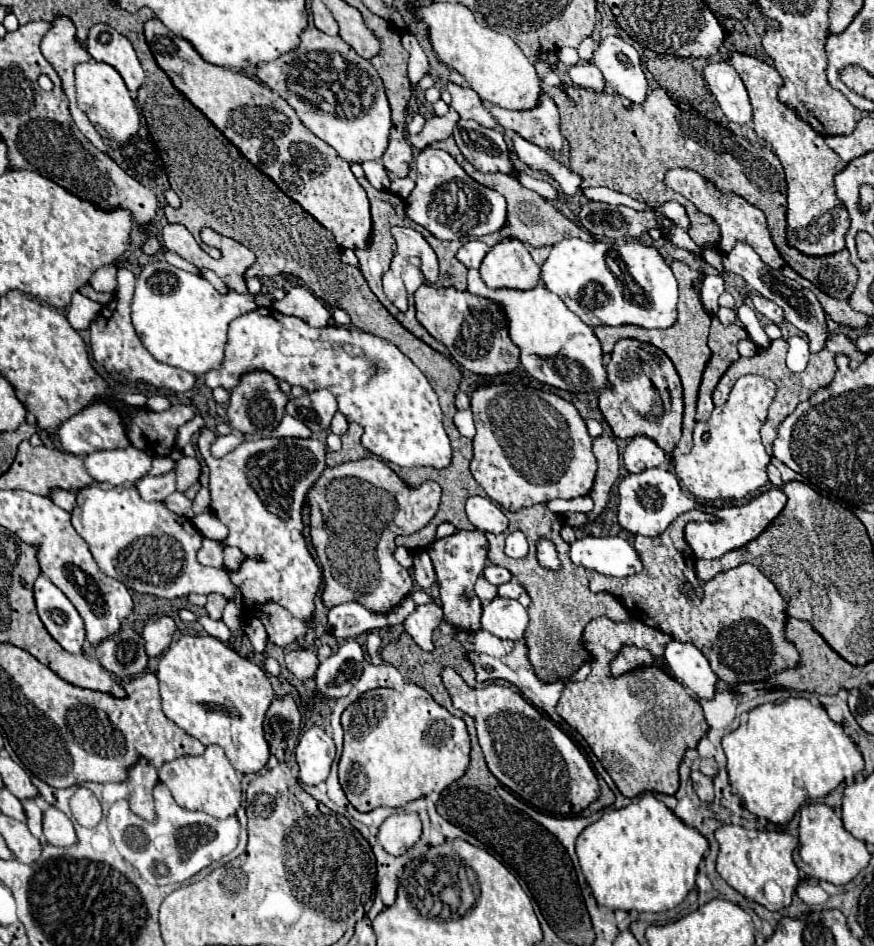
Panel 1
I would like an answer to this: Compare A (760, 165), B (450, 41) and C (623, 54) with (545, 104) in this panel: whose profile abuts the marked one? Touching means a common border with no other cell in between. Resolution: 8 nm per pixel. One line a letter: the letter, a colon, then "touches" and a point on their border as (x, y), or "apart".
A: touches (558, 112)
B: touches (518, 109)
C: apart

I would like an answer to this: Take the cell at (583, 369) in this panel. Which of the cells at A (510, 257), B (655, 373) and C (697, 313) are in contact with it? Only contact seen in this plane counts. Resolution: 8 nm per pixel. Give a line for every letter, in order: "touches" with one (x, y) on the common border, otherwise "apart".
A: touches (503, 287)
B: touches (605, 376)
C: touches (599, 342)

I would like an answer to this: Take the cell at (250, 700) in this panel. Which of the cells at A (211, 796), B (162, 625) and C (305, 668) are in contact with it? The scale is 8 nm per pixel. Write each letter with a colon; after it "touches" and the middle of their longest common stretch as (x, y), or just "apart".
A: touches (227, 757)
B: touches (167, 648)
C: apart

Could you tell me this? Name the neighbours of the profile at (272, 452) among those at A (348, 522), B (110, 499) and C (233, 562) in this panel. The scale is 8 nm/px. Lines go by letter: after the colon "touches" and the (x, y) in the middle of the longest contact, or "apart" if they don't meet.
A: touches (311, 485)
B: touches (234, 584)
C: touches (241, 551)

